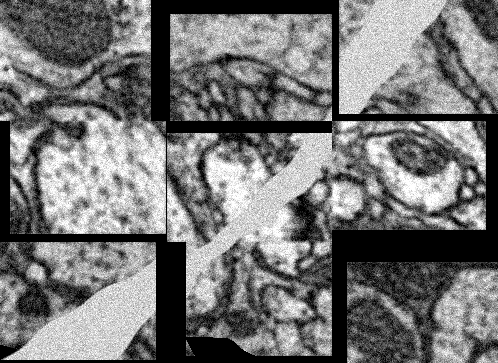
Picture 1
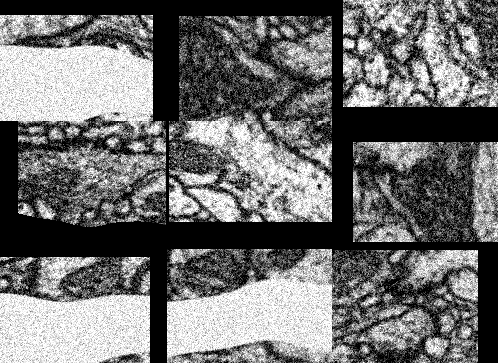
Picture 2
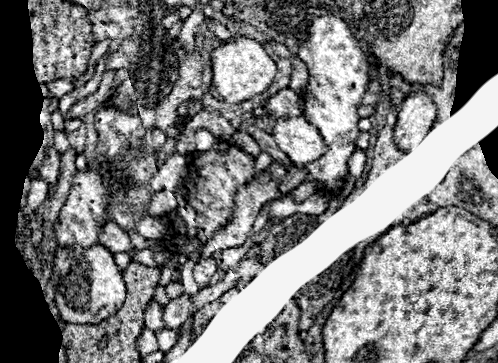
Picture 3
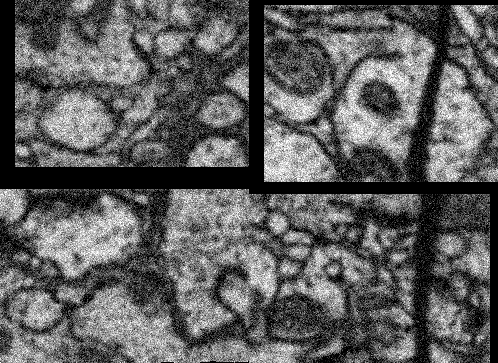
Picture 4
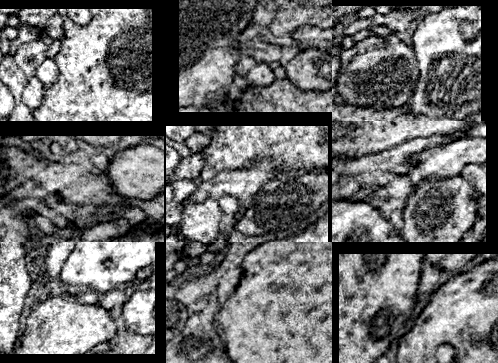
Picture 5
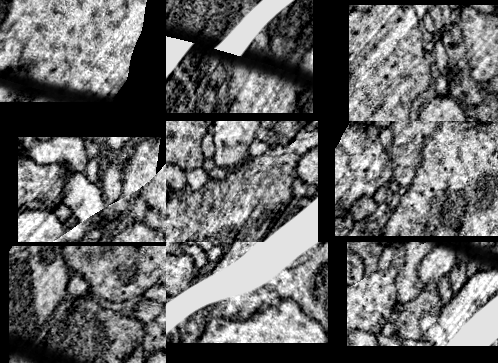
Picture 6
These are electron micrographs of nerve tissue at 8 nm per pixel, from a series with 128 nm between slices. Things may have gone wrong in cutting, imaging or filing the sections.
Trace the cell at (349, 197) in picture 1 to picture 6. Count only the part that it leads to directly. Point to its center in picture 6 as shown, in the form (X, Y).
(175, 274)

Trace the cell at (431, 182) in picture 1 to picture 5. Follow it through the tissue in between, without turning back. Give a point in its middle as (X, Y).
(141, 172)

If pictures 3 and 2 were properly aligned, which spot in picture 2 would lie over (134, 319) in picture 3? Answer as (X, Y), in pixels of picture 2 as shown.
(146, 156)

